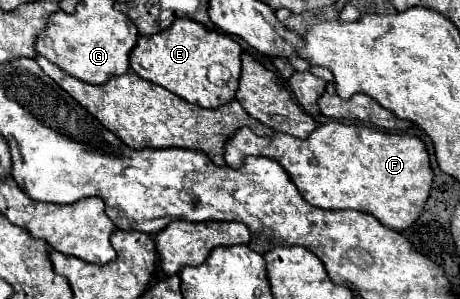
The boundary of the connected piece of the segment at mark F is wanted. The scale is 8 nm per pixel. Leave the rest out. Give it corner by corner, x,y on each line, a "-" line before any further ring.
328,122
328,124
318,126
304,140
294,138
290,134
282,134
282,132
260,138
250,128
240,128
228,140
224,160
230,168
240,168
244,164
246,156
266,156
266,158
272,158
278,164
282,164
282,168
288,172
290,180
296,184
298,192
302,194
302,198
308,204
312,204
316,208
328,208
328,210
354,208
354,210
376,216
384,226
398,230
398,232
410,228
418,220
418,216
430,196
432,180
434,180
434,174
430,168
430,158
428,158
424,142
420,138
408,136
408,134
390,134
390,132
382,132
382,130
360,126
360,124
354,126
354,124
342,124
342,122

